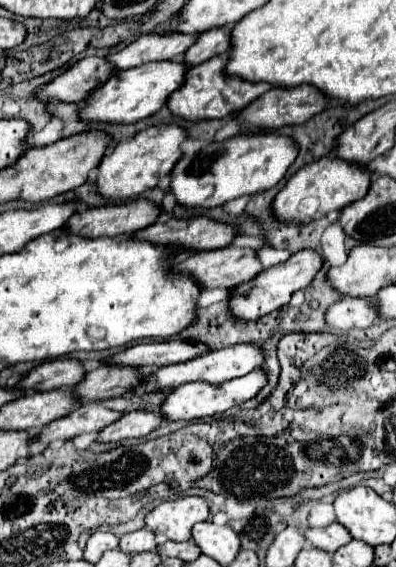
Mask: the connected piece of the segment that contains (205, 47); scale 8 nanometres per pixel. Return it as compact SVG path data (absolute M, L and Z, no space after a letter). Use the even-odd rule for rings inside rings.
M215 29L215 31L207 31L207 33L201 33L197 37L197 41L185 51L183 55L183 63L187 67L191 65L199 65L215 55L221 55L223 51L227 51L231 47L229 43L229 33L227 29Z

